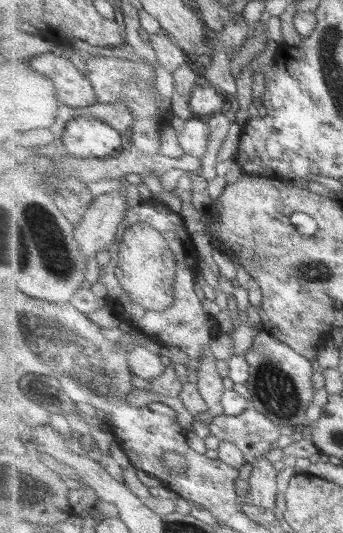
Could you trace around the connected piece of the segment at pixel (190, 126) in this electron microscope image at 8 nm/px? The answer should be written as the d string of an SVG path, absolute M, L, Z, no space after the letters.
M185 113L185 125L178 132L178 141L185 153L204 158L211 142L208 118Z

